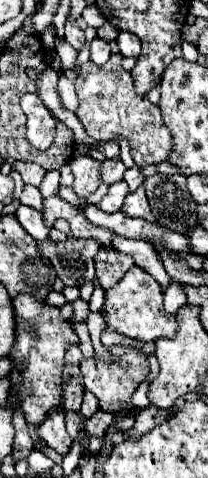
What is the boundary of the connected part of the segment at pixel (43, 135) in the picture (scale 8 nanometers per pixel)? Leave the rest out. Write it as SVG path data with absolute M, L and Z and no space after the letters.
M24 94L20 98L22 110L28 118L28 130L26 140L36 150L48 150L56 136L56 120L54 114L44 106L44 102L38 98L38 94Z

